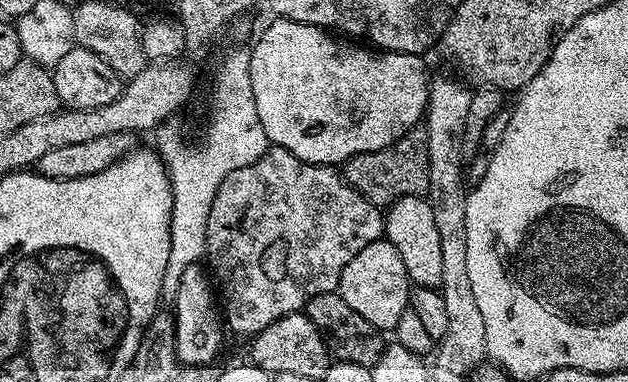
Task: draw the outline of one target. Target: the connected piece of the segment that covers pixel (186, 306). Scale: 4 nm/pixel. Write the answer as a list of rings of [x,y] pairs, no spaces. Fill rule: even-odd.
[[[196,265],[185,269],[185,273],[181,273],[179,288],[173,300],[176,357],[183,365],[214,364],[219,350],[223,347],[225,323],[221,318],[221,307],[217,302],[217,295],[213,290],[213,283],[208,272],[204,268],[203,272],[201,268],[202,266]],[[215,299],[217,304],[215,304]]]

